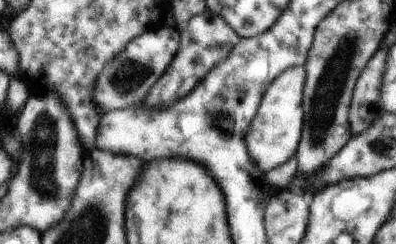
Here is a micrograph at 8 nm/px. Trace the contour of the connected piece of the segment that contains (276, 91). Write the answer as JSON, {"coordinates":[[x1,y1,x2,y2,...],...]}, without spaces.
{"coordinates":[[303,66,291,67,280,73,266,89,262,103,258,107,258,115,254,115,248,133,246,145,254,163,266,173,294,157,301,140,304,127,303,87,305,69]]}

